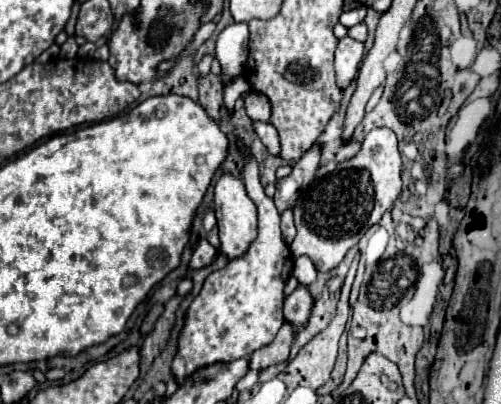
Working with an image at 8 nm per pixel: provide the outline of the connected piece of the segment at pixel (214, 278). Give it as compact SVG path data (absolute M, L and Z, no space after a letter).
M249 158L243 182L249 198L259 210L259 234L249 248L249 254L245 254L245 258L237 258L237 262L229 262L217 272L211 272L203 282L199 296L191 302L183 332L179 336L179 350L171 364L177 386L181 386L199 368L249 358L255 350L271 344L285 322L281 312L285 300L283 288L285 280L291 276L293 258L289 244L281 234L281 214L259 184L259 168L255 158Z

